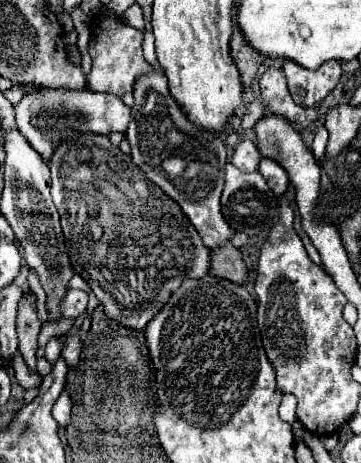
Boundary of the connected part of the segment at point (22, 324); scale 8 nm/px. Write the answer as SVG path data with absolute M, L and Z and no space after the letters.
M32 293L20 303L16 317L16 333L18 333L18 349L32 373L36 373L36 349L38 349L38 333L42 323L38 321L36 309L32 307Z

